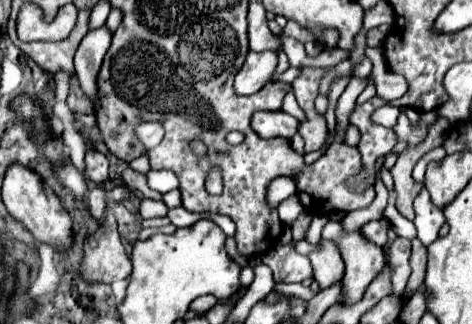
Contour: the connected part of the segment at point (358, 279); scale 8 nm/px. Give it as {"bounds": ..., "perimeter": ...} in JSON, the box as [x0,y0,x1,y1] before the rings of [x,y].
{"bounds":[322,222,384,306],"perimeter":[[[328,222],[322,230],[322,238],[336,240],[342,250],[342,258],[346,264],[346,274],[342,278],[342,294],[340,304],[352,306],[362,300],[366,286],[384,270],[384,254],[380,246],[366,242],[362,234],[356,230],[352,234],[344,234],[340,222]]]}

